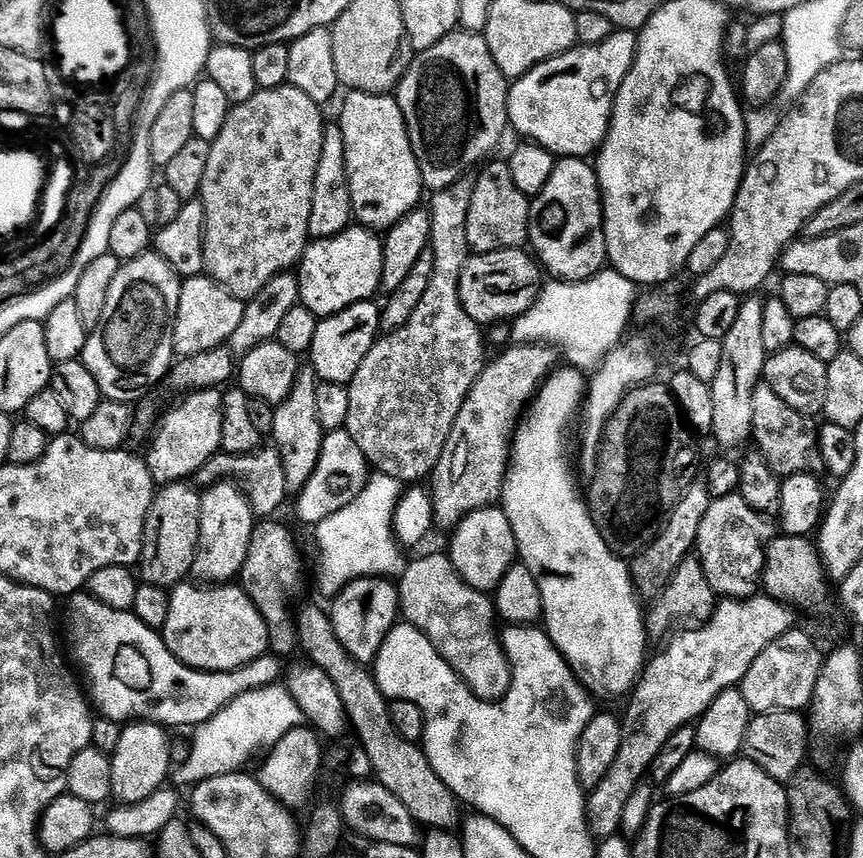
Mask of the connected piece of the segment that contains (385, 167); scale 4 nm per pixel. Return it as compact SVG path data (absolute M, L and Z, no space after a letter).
M349 91L340 108L338 123L346 146L346 174L352 215L357 225L387 230L417 211L422 193L420 171L395 95L375 96Z

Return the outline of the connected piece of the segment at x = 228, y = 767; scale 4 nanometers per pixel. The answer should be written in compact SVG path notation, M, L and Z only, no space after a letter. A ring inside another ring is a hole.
M277 682L250 690L234 702L227 704L214 718L199 725L192 736L192 749L188 752L188 761L171 773L170 780L177 789L188 790L200 784L206 778L218 778L222 774L247 769L248 763L265 750L271 750L290 730L305 723L302 710L288 693L283 683Z

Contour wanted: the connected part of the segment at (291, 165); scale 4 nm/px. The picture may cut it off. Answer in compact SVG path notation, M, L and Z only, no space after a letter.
M291 86L282 88L265 88L258 90L246 102L235 105L229 111L226 118L226 126L222 126L222 134L218 134L216 140L211 141L210 159L206 165L206 175L202 177L202 186L198 197L204 205L204 213L208 221L204 227L204 272L214 282L218 282L230 294L234 294L239 300L250 301L256 297L258 290L270 282L270 278L280 276L283 272L295 269L301 258L304 257L304 249L310 243L308 227L310 226L310 206L314 198L314 174L318 170L318 158L322 154L322 142L324 141L324 129L326 119L322 113L321 105L315 104L302 90Z

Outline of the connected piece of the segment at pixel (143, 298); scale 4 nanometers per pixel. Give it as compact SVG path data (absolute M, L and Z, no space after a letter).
M149 250L143 256L121 263L118 278L114 278L110 294L106 294L106 310L102 310L96 329L88 333L82 357L86 370L94 374L94 382L98 382L103 399L135 405L135 400L142 399L144 392L150 391L163 376L165 379L171 373L176 351L172 341L172 324L176 320L181 283L181 277L155 251Z

